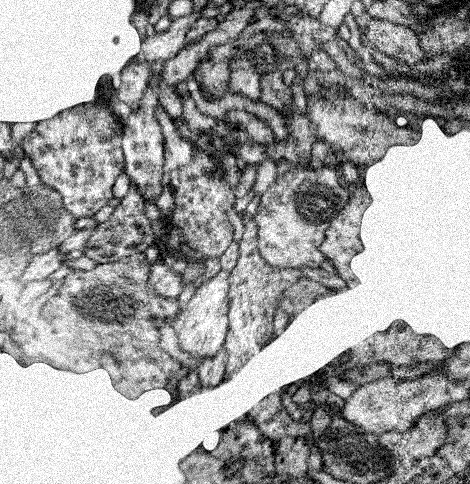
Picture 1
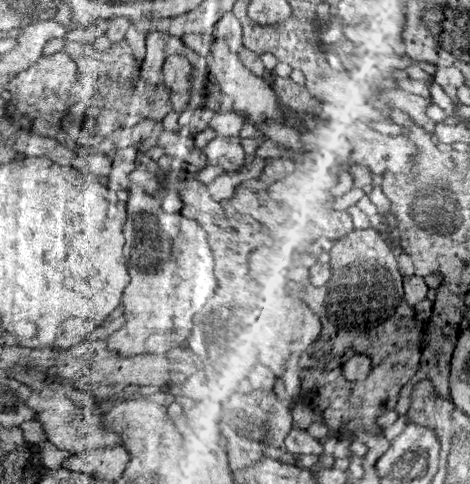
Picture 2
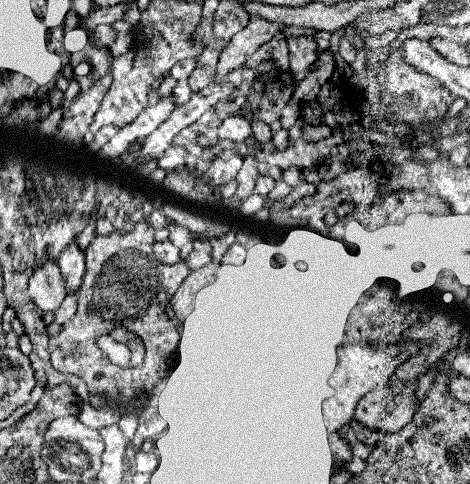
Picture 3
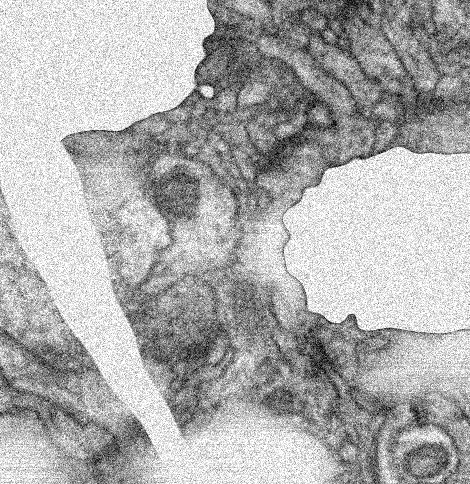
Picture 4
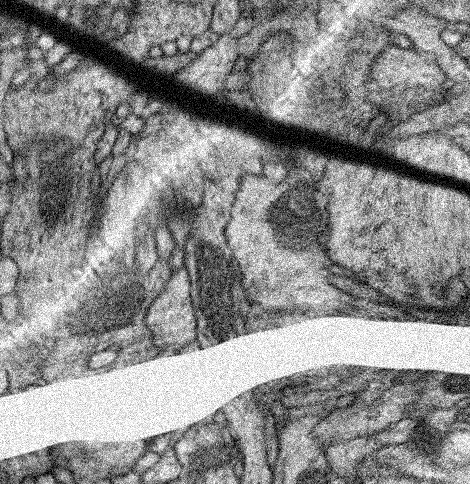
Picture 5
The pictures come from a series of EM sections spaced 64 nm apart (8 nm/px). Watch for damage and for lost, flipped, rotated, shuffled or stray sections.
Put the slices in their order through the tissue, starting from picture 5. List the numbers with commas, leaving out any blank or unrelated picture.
5, 2, 3, 4, 1

